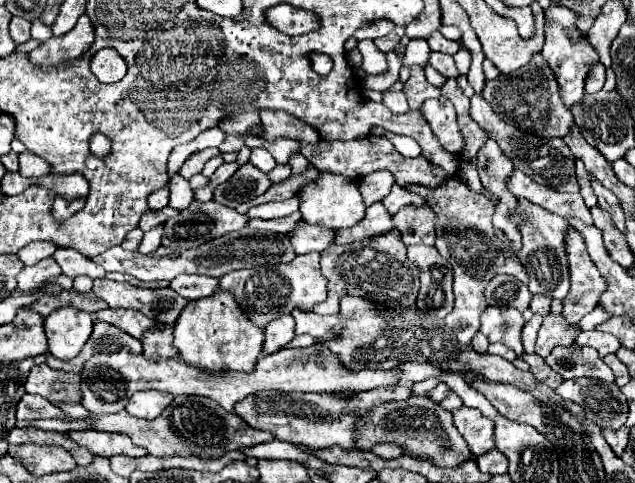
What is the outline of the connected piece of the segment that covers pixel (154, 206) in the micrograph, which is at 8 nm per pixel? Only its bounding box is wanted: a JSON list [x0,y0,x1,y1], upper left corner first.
[148,187,168,211]

